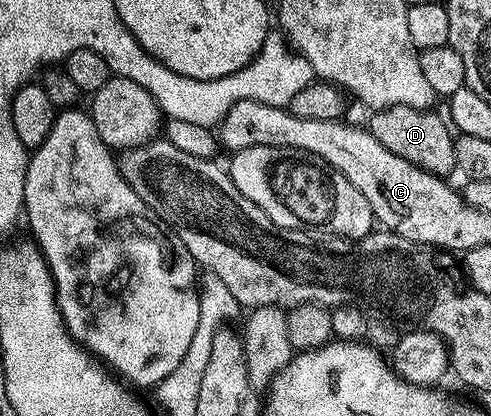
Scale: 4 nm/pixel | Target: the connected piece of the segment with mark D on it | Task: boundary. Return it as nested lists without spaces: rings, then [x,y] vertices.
[[[396,105],[386,109],[372,110],[368,116],[369,133],[375,135],[376,141],[383,143],[383,147],[387,147],[391,155],[399,155],[399,159],[407,159],[407,163],[442,179],[448,178],[450,176],[448,173],[457,169],[455,147],[453,146],[454,134],[446,118],[442,114],[441,118],[437,111]]]

